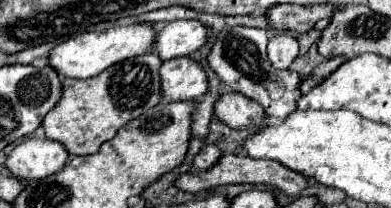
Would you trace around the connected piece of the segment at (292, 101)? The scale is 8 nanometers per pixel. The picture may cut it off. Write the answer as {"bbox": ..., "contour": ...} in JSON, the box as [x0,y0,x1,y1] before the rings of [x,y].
{"bbox":[207,27,301,117],"contour":[[[229,27],[223,29],[217,37],[215,43],[211,45],[207,53],[207,63],[209,67],[217,73],[217,77],[223,81],[225,87],[231,91],[243,93],[245,97],[257,101],[269,117],[287,117],[293,113],[297,107],[297,99],[301,97],[299,93],[299,75],[293,71],[279,71],[265,61],[265,49],[267,49],[267,31],[265,29],[255,29],[255,27]]]}

